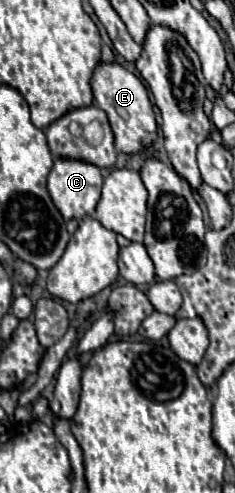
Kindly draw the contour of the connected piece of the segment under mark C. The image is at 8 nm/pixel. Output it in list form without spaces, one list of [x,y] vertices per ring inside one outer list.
[[[68,157],[54,159],[54,167],[48,175],[48,191],[50,191],[54,205],[58,207],[58,211],[62,213],[62,217],[66,221],[84,219],[86,215],[92,215],[94,207],[100,199],[100,189],[102,189],[102,173],[96,165],[92,165],[88,161],[68,159]]]

